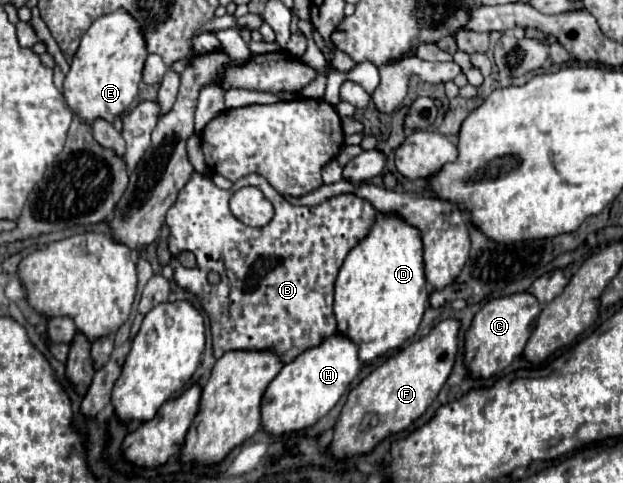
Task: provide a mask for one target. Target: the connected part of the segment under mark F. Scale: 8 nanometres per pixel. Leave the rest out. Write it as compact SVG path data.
M445 319L437 323L429 335L399 349L375 367L355 389L351 389L335 425L331 453L339 459L369 453L381 439L391 433L405 431L417 417L421 417L451 375L459 349L459 329L459 319Z

